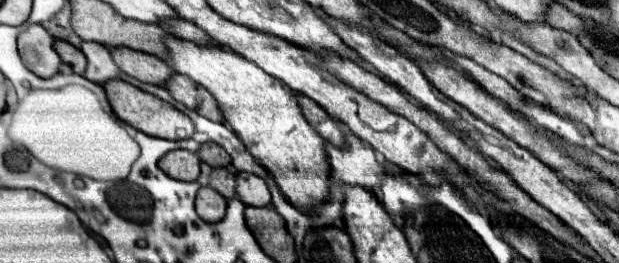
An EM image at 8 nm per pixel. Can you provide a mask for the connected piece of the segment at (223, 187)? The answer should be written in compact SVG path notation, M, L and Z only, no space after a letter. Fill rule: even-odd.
M216 167L212 169L210 173L210 181L208 185L212 189L216 189L222 197L226 199L232 199L236 193L234 193L234 187L236 187L236 177L226 169L226 167Z

